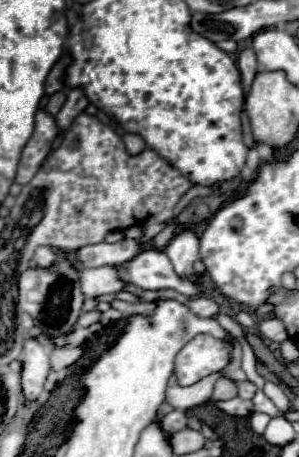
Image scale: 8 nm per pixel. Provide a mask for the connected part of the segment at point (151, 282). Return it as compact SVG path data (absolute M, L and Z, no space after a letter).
M142 250L136 258L122 264L120 280L126 284L134 284L138 290L172 288L188 300L196 300L202 296L200 284L190 278L178 276L166 254L158 250Z

